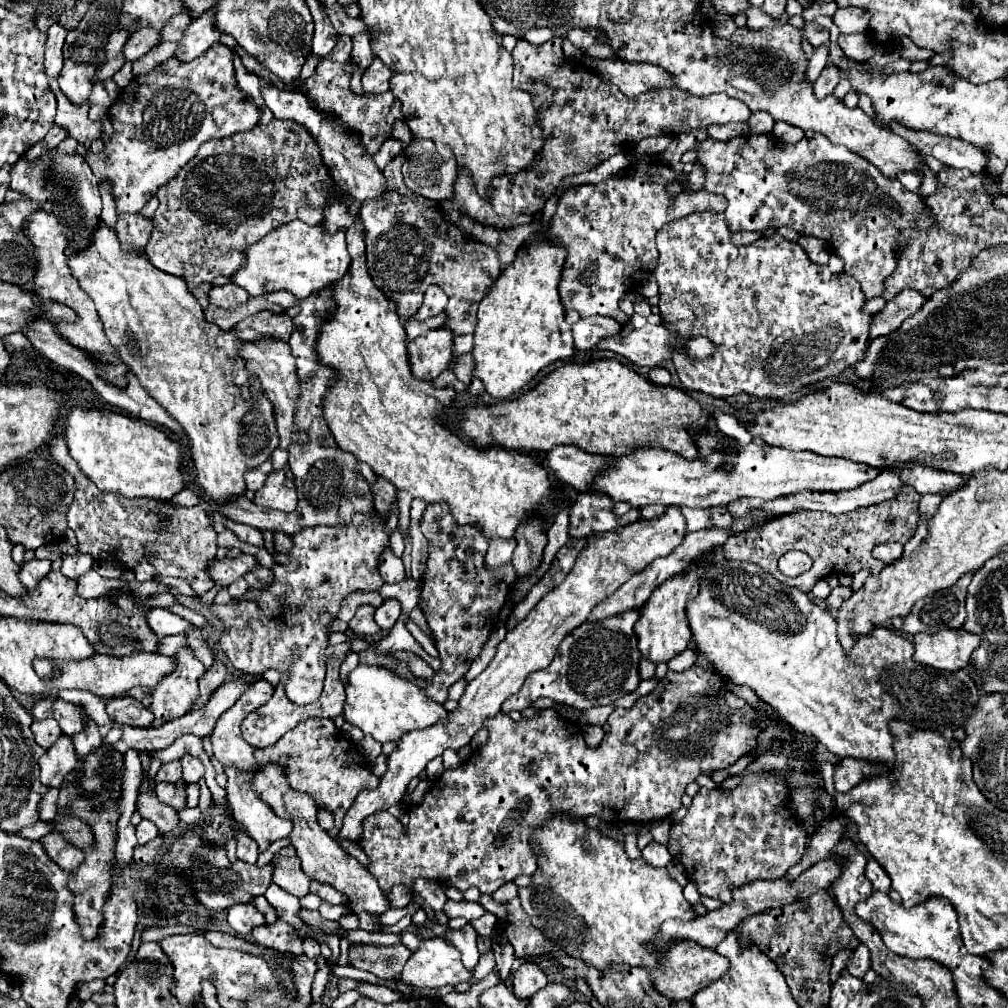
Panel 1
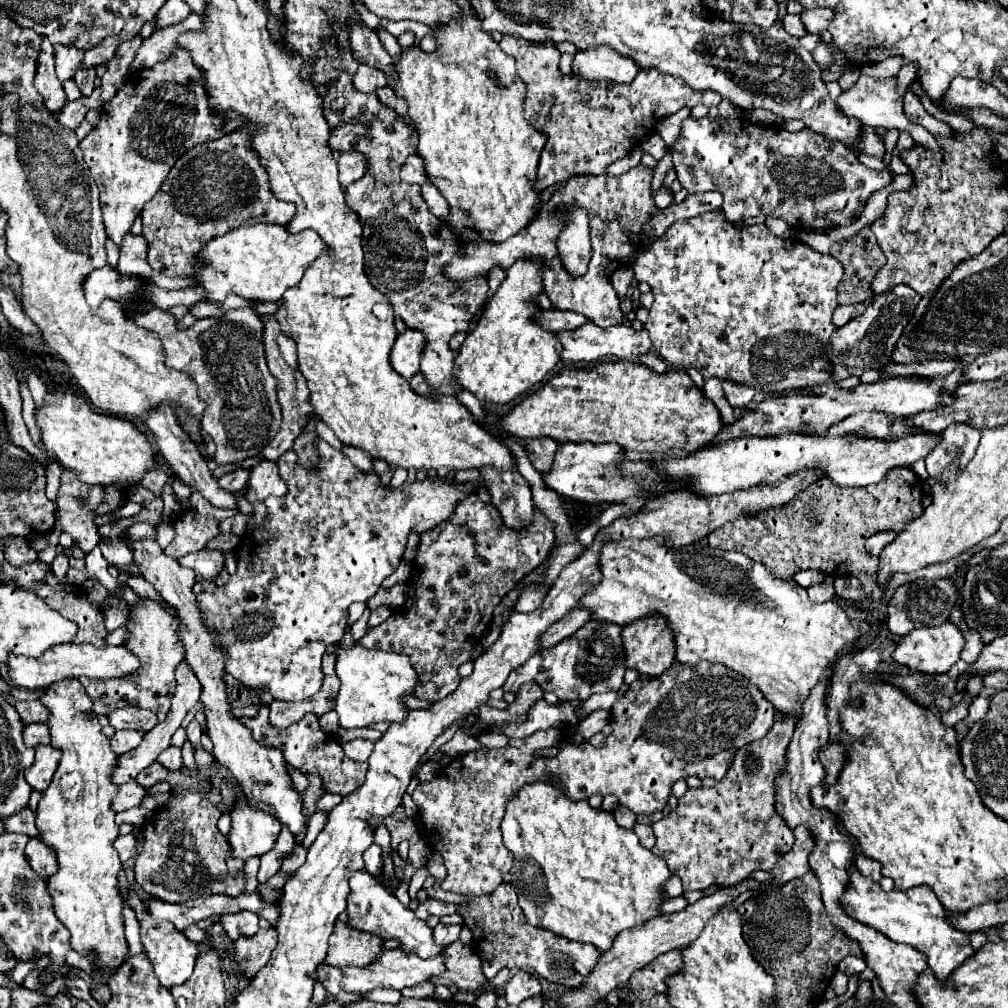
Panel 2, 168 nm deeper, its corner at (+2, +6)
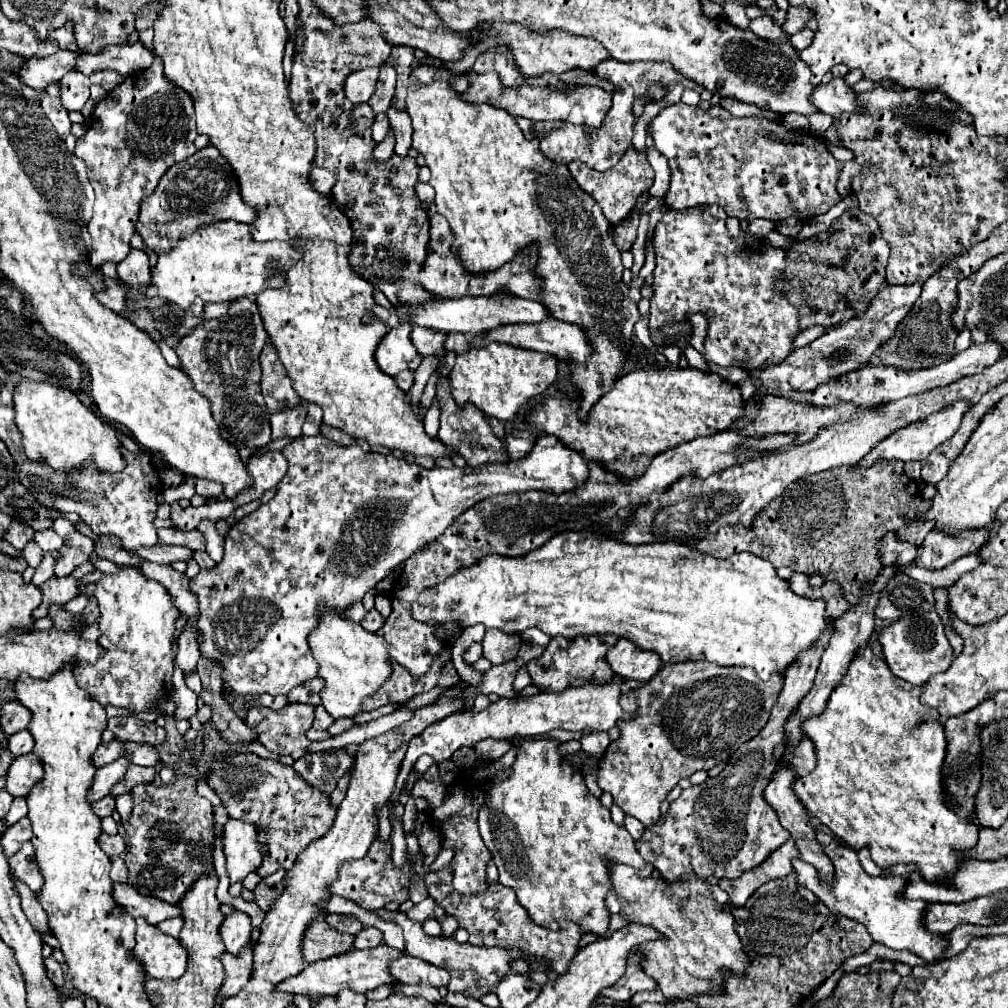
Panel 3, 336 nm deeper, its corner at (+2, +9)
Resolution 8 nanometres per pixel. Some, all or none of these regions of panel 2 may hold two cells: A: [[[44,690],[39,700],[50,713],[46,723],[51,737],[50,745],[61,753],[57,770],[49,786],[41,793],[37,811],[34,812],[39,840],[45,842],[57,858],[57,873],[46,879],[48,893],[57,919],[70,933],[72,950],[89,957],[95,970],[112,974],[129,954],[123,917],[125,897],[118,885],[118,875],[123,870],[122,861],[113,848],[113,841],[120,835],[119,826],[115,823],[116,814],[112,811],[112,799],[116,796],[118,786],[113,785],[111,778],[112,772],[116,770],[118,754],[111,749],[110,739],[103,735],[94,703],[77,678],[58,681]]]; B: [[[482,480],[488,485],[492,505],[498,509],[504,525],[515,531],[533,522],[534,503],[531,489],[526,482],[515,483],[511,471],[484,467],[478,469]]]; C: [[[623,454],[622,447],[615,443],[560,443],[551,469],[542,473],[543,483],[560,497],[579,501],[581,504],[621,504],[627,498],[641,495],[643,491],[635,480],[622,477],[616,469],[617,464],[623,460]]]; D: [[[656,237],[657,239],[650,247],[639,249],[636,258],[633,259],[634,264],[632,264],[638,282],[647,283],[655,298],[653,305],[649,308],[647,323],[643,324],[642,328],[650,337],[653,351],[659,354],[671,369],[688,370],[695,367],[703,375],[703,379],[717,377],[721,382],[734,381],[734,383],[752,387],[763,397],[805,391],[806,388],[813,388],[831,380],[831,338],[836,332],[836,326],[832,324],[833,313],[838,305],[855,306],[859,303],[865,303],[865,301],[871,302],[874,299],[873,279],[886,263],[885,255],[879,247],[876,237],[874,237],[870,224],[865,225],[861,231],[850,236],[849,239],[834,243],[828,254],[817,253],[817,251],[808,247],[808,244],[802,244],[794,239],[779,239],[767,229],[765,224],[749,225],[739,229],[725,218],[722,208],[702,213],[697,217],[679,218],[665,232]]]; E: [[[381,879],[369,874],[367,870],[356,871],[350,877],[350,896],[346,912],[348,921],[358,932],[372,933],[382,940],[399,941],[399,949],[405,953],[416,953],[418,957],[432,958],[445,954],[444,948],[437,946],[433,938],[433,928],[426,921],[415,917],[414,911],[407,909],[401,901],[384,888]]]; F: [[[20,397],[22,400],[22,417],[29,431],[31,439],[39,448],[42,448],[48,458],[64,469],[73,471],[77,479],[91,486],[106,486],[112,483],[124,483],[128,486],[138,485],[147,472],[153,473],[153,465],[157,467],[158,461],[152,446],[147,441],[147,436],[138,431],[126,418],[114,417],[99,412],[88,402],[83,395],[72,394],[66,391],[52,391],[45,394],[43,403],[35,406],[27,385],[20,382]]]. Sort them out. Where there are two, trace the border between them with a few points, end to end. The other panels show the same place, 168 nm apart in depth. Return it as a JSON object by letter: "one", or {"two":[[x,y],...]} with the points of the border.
{"A":"one","B":"one","C":"one","D":{"two":[[828,254],[843,269],[836,290],[836,301],[838,304]]},"E":"one","F":{"two":[[36,406],[33,410],[33,419],[43,448]]}}

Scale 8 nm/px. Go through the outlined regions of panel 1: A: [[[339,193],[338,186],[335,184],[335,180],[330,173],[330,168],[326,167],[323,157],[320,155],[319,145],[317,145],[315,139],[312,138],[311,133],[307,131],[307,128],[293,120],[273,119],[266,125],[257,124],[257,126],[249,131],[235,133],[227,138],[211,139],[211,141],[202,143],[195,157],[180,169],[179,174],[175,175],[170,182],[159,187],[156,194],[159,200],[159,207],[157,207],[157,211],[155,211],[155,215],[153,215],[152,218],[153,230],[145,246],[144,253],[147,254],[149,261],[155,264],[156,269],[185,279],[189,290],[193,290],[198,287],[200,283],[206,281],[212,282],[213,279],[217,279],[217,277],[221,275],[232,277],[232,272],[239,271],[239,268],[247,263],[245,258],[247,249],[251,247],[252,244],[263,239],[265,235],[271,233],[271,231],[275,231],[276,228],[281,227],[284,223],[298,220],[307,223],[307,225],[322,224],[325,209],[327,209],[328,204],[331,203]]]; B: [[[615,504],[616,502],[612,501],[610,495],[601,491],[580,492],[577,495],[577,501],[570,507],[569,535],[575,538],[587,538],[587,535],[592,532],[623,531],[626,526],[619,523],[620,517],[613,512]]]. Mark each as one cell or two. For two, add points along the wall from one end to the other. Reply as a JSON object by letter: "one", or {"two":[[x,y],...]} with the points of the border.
{"A":"one","B":"one"}

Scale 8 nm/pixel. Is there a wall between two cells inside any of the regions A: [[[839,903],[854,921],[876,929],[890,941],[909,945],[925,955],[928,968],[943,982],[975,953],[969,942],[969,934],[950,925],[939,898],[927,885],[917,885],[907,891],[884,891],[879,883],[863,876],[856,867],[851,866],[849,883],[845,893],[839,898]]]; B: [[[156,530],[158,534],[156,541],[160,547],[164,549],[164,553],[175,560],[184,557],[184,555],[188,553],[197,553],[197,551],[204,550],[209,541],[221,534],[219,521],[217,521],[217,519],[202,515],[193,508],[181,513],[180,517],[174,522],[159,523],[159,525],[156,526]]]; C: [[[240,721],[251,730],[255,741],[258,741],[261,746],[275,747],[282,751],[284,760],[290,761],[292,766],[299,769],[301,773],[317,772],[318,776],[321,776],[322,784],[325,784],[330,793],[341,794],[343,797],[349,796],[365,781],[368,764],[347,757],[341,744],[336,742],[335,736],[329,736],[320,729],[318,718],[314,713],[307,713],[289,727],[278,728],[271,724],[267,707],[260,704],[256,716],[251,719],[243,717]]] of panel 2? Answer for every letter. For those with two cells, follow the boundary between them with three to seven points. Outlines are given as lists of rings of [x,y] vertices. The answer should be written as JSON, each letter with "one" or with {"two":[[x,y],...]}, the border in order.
{"A":"one","B":{"two":[[174,522],[174,537],[164,549]]},"C":"one"}

